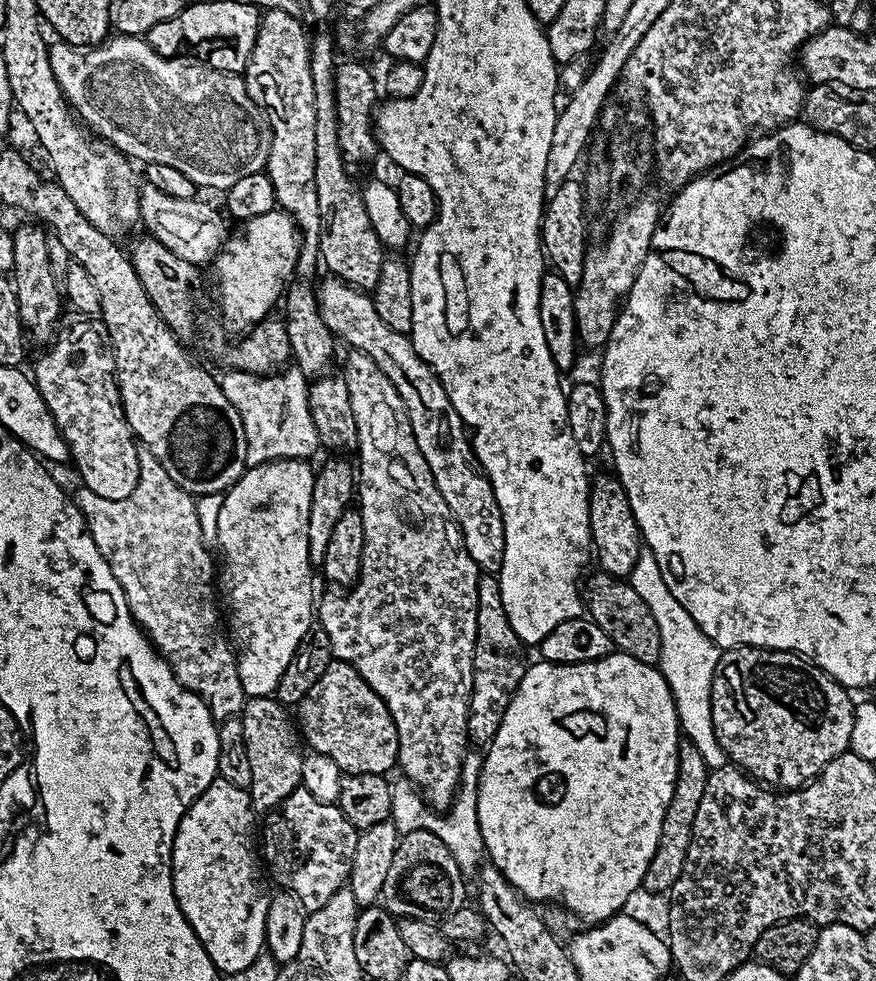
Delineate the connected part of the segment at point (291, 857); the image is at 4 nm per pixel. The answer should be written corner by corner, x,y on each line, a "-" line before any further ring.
303,786
294,790
279,806
265,815
262,824
263,822
262,860
267,875
271,879
273,876
283,891
292,893
305,913
322,910
322,906
326,906
326,902
330,902
330,898
334,898
334,894
338,894
338,890
347,885
348,875
352,872
354,850
360,837
358,829
342,814
339,803
318,802
318,798
314,798
314,794
310,794
310,790

